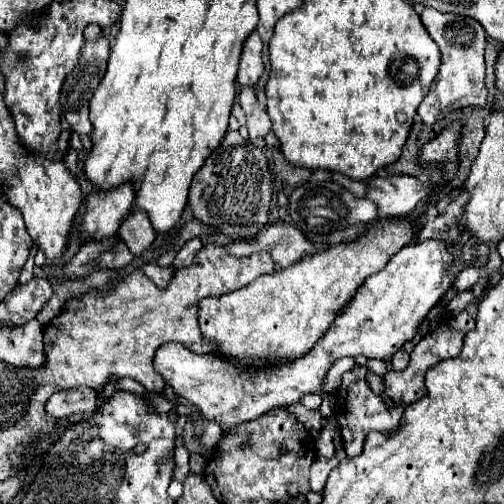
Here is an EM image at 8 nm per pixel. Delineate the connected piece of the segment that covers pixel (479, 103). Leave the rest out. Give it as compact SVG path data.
M424 8L422 22L440 48L440 68L438 76L430 86L430 92L418 106L418 116L424 124L434 124L442 118L444 108L462 110L462 108L484 108L488 104L488 90L484 84L484 46L486 32L474 18L444 14L434 8Z

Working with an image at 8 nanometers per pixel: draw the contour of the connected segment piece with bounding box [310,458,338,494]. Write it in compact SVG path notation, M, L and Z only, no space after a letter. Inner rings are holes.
M328 458L328 460L314 460L312 468L310 468L310 488L312 492L320 494L324 490L326 478L330 474L330 470L338 464L336 458Z

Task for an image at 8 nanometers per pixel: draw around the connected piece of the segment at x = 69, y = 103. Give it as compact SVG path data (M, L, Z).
M102 32L96 42L84 40L84 48L80 50L78 64L72 68L72 72L64 80L64 86L62 86L62 92L60 92L60 104L62 104L64 116L70 122L72 130L78 132L78 134L90 134L90 130L92 130L92 124L88 120L88 102L90 102L94 90L98 88L104 72L106 72L108 56L110 56L110 40L108 40L108 34Z

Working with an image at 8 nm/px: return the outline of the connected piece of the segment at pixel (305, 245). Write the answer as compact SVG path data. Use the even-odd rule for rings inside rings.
M276 222L270 224L268 228L264 228L254 242L230 242L226 244L228 252L234 256L250 256L258 250L270 250L272 252L272 260L280 266L292 266L296 264L300 258L304 258L306 254L312 254L316 250L326 248L328 244L312 244L306 240L306 236L294 228L288 226L284 222Z

